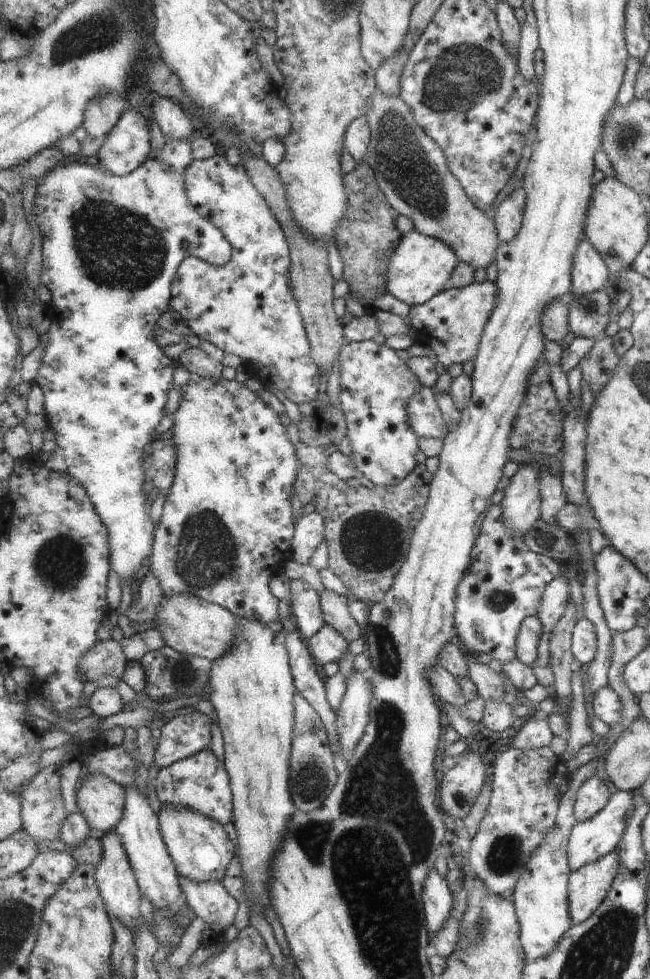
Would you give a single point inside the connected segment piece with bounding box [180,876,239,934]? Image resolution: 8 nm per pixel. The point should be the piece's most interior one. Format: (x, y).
(211, 901)

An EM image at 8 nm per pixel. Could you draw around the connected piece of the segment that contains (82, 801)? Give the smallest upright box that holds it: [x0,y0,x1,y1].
[76,772,125,834]

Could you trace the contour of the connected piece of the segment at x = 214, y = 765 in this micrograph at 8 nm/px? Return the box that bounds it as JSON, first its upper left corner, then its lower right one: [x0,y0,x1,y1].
[155,749,234,825]

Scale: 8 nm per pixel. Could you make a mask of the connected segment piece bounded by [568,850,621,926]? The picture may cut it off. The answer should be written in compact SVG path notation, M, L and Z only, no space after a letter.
M615 850L599 862L572 872L568 897L573 926L583 924L596 913L608 897L620 868L621 859Z

